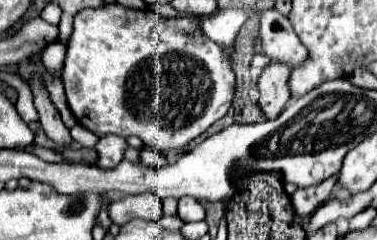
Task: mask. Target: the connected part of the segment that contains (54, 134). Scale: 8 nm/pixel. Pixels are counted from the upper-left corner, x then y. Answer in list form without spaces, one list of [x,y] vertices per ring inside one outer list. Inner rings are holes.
[[[34,77],[34,83],[32,83],[32,93],[34,93],[34,105],[38,109],[38,115],[40,115],[40,125],[44,129],[44,133],[58,145],[66,147],[72,143],[72,137],[70,137],[70,131],[64,127],[56,107],[50,103],[50,97],[42,85],[42,81],[38,77]]]

